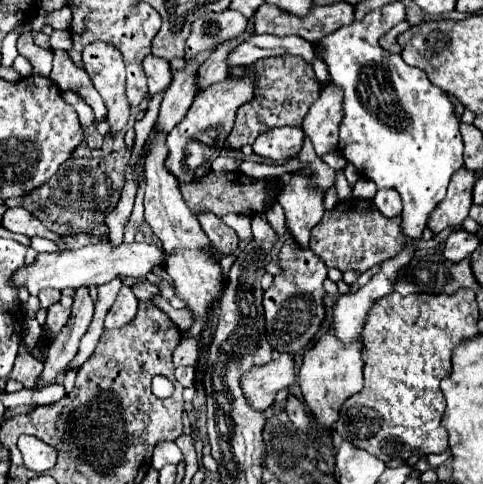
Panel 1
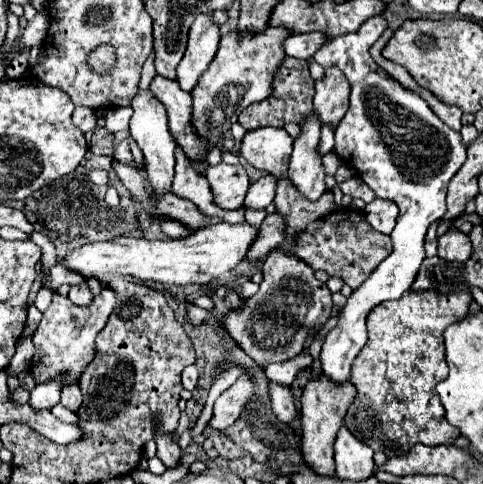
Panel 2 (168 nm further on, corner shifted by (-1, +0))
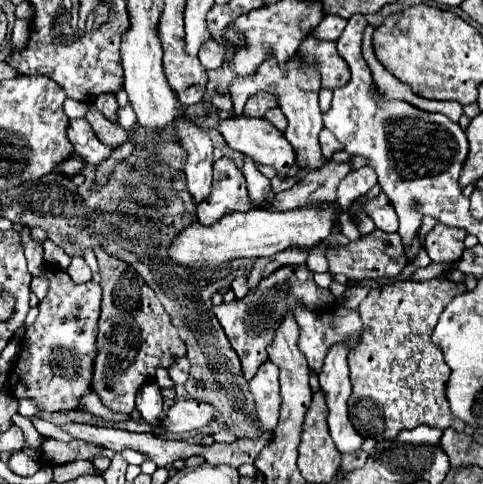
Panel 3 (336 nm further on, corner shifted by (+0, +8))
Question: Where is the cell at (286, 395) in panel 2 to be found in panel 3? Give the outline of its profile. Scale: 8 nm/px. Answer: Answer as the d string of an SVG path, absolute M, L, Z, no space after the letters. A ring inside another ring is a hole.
M265 362L257 370L257 374L249 380L249 384L251 384L251 392L255 396L259 424L261 424L261 428L271 432L279 420L279 404L281 404L279 368L275 368L275 364L271 364L271 362Z

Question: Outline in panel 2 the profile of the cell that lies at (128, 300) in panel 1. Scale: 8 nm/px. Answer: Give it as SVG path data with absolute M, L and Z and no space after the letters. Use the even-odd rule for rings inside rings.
M102 288L98 296L92 298L88 306L76 306L70 302L70 298L60 296L58 292L52 296L52 304L44 312L38 330L32 336L34 342L34 358L30 364L30 374L34 376L36 384L44 384L50 380L56 380L62 376L62 386L78 384L80 376L88 368L88 364L94 360L94 340L98 332L108 322L108 316L112 314L112 308L116 308L116 294L110 288Z

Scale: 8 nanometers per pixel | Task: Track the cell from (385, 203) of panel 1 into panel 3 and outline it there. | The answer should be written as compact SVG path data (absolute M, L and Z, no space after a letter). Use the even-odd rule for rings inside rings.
M383 192L365 204L365 212L371 216L375 226L383 232L397 232L397 216L393 210L393 204L383 196Z

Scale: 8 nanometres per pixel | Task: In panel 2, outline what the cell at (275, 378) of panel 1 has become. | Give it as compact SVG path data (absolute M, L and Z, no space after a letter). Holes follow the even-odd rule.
M240 376L214 402L214 414L206 426L214 428L214 430L224 430L224 428L232 426L236 416L240 416L240 412L244 410L244 404L248 404L248 396L252 396L254 390L256 390L256 386L252 384L252 380L248 380L248 376Z

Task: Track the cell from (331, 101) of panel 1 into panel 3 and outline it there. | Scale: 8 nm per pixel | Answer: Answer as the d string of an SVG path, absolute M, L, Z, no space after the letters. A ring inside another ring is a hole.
M307 36L299 46L299 52L321 74L323 88L335 90L347 84L349 68L345 60L337 54L335 42L317 42L313 36Z

